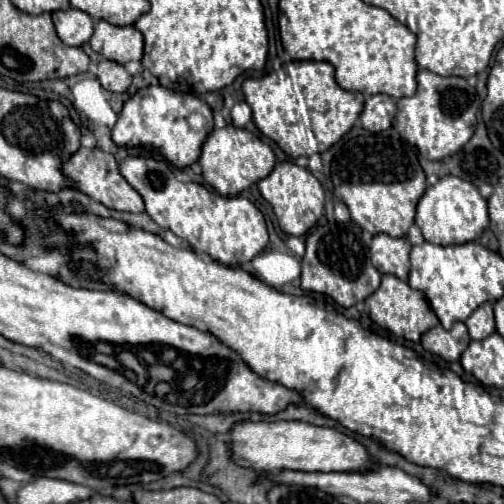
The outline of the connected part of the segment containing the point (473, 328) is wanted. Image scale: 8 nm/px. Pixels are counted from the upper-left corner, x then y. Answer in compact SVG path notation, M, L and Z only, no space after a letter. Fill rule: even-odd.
M483 303L477 307L471 317L465 321L471 339L485 339L487 335L495 333L495 317L493 317L493 307L491 303Z

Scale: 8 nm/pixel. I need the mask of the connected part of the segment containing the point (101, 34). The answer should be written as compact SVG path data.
M99 19L89 45L105 59L113 59L121 65L127 61L139 61L143 57L143 35L133 25L119 27Z

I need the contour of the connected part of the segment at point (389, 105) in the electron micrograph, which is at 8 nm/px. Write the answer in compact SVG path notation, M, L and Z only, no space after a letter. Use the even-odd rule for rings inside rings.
M371 95L365 99L365 107L361 113L361 125L371 131L379 133L391 127L391 121L395 117L395 101L389 95Z

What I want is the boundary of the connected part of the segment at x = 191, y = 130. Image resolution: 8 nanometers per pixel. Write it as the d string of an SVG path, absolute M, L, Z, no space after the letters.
M161 85L139 89L125 101L123 111L113 127L113 141L117 145L155 147L175 167L189 167L199 159L201 145L207 133L213 129L213 111L199 97L189 93L175 93Z

